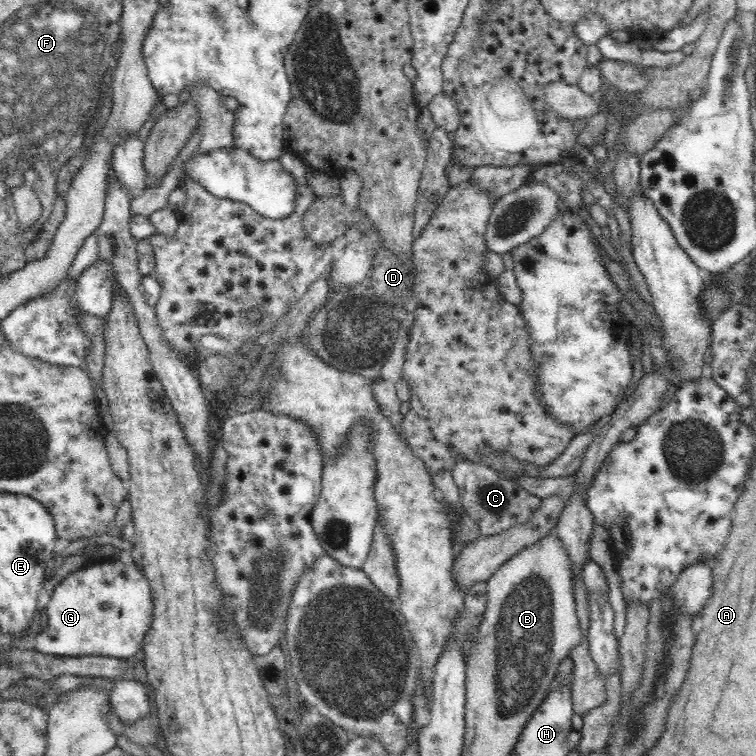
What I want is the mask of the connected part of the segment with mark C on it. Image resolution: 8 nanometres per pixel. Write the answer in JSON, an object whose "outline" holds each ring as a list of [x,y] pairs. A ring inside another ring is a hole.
{"outline":[[[458,458],[452,466],[451,474],[459,488],[463,509],[478,523],[484,536],[498,535],[512,526],[526,522],[540,506],[540,497],[520,487],[516,481],[510,481],[505,475],[498,474],[488,464]]]}

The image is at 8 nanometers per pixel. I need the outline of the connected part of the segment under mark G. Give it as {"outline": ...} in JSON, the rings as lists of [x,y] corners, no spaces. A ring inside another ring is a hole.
{"outline":[[[120,559],[82,566],[72,571],[56,586],[47,606],[48,626],[34,640],[34,650],[44,655],[77,657],[102,655],[120,659],[132,659],[140,650],[154,614],[152,591],[144,573],[133,564],[127,565]]]}

